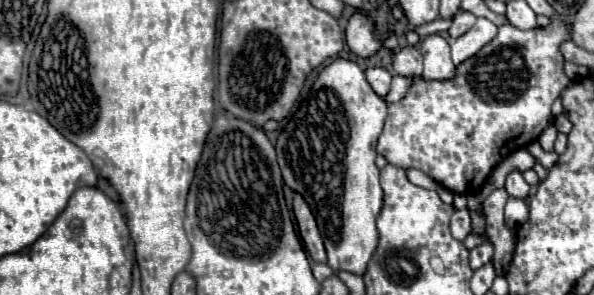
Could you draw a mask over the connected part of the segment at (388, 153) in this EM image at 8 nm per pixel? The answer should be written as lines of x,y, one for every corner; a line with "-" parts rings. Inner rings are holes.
552,20
546,28
532,28
532,30
520,30
516,26
500,26
498,28
498,34
494,40
490,40
476,56
468,58
466,62
462,62
458,68
456,68
456,78
452,80
422,80
422,78
414,78
414,84
410,88
410,92
406,94
406,98
402,98
400,102
396,104
390,104
388,106
388,120
384,124
384,132
378,140
378,154
382,154
390,164
394,166
400,166
400,168
418,168
422,170
424,174
428,174
430,178
434,178
440,186
452,190
454,194
464,194
464,196
472,196
472,194
478,194
488,178
488,174
492,172
492,168
506,156
510,156
514,150
518,148
524,148
528,146
530,142
534,142
542,132
544,128
552,122
552,112
550,112
550,106
552,102
560,96
560,92
570,84
570,80
566,78
564,74
564,58
560,54
560,42
568,40
570,38
570,30
568,26
562,22
562,20

